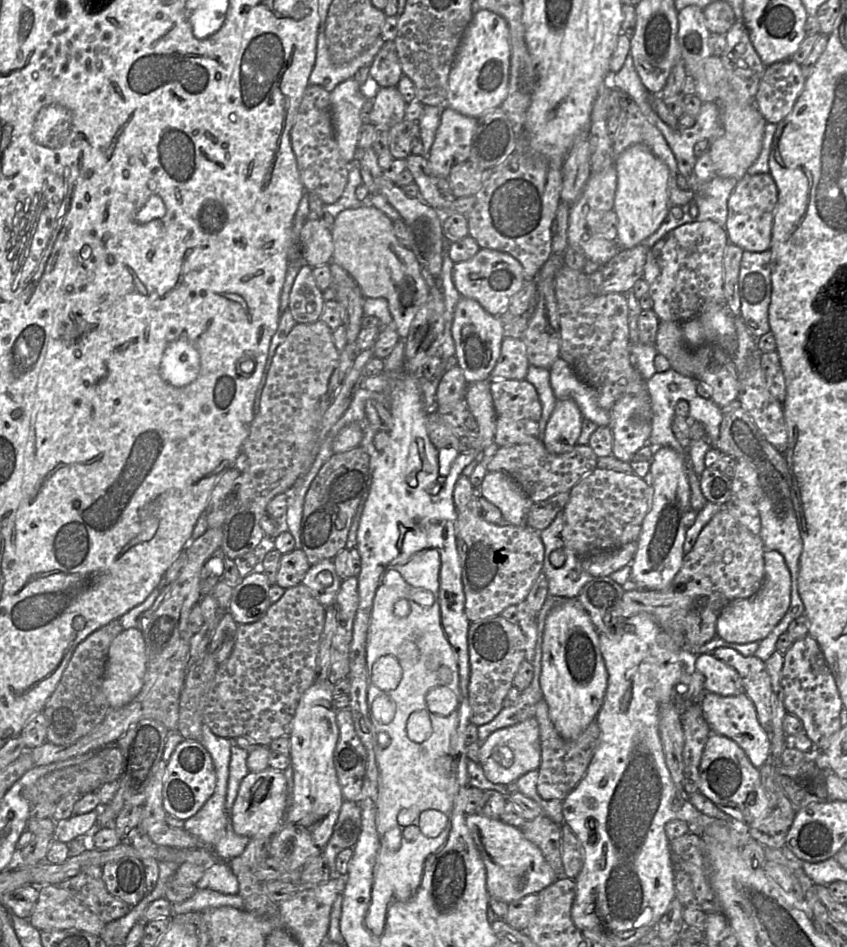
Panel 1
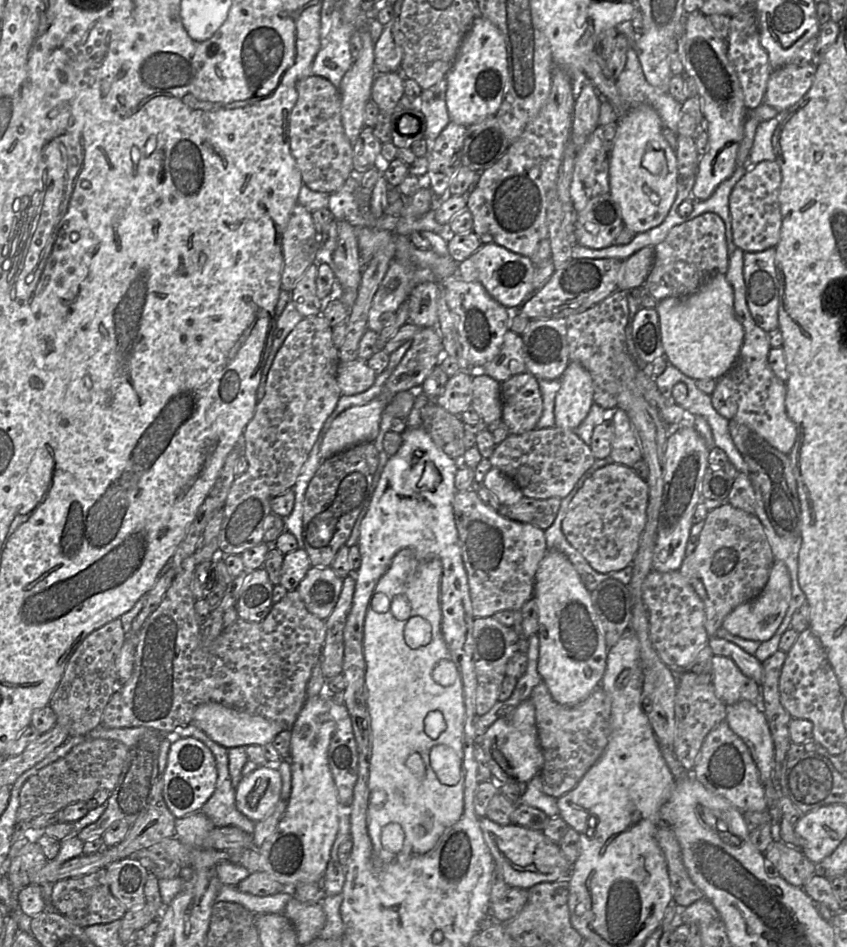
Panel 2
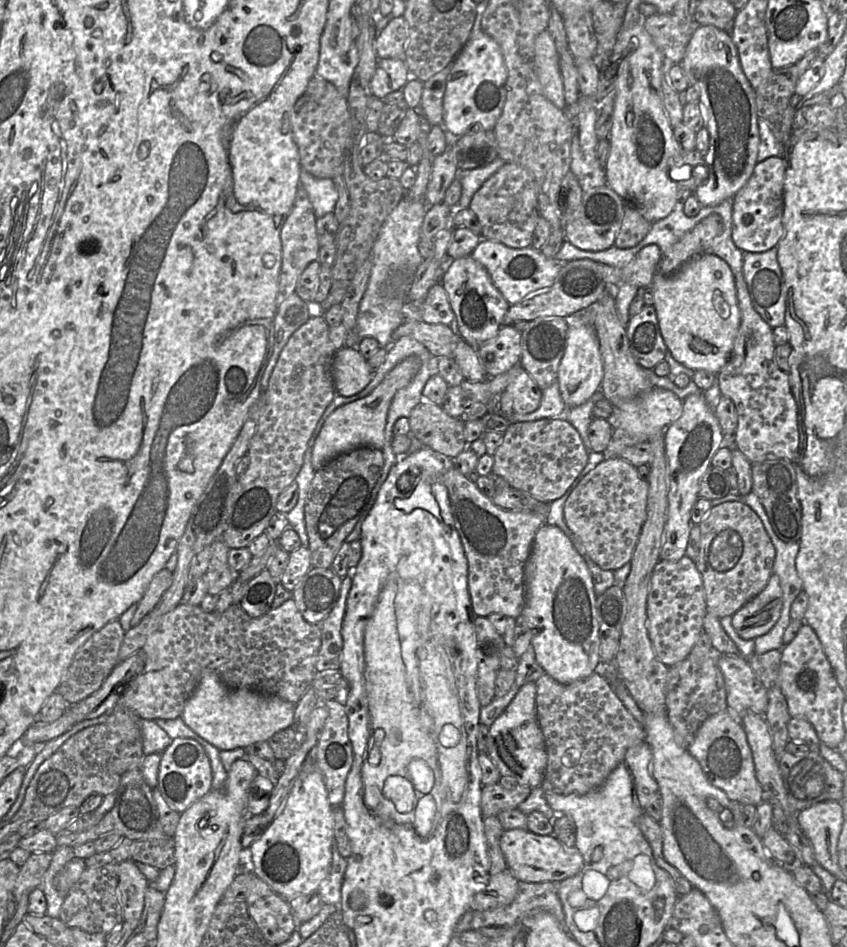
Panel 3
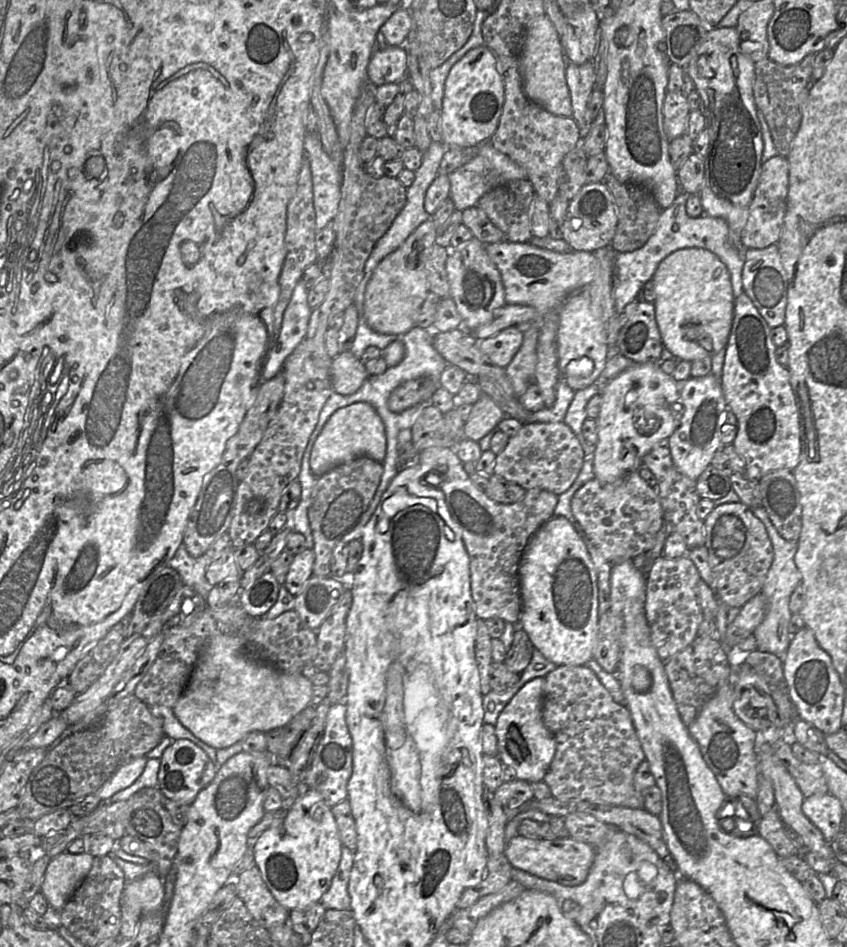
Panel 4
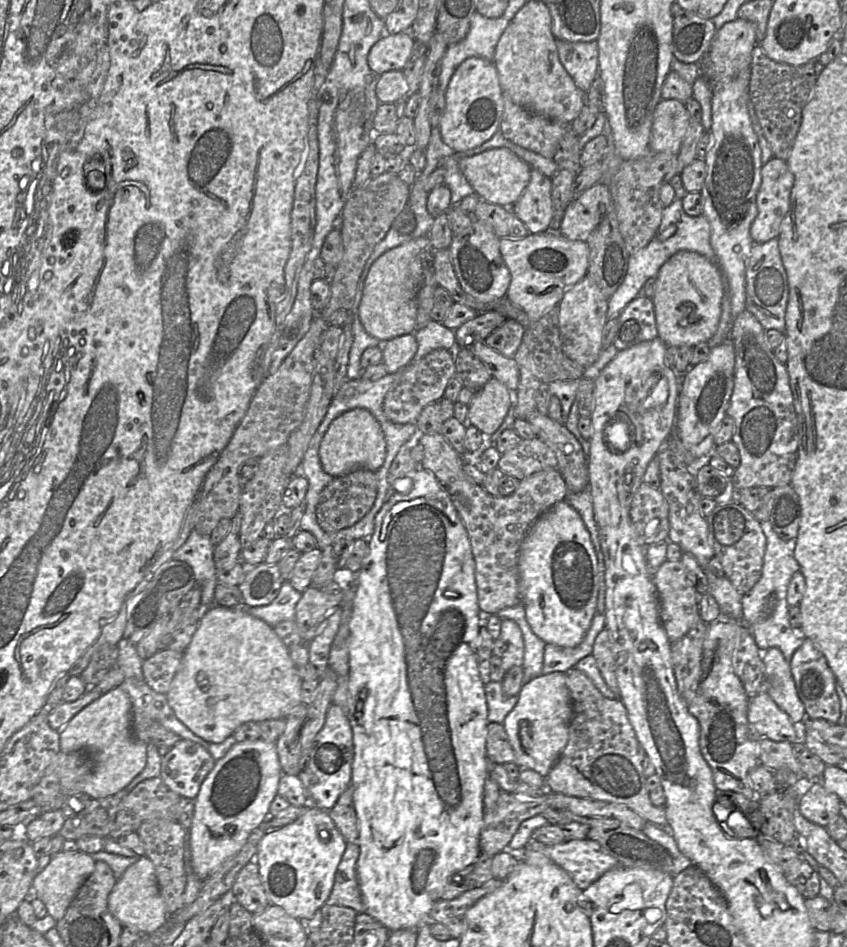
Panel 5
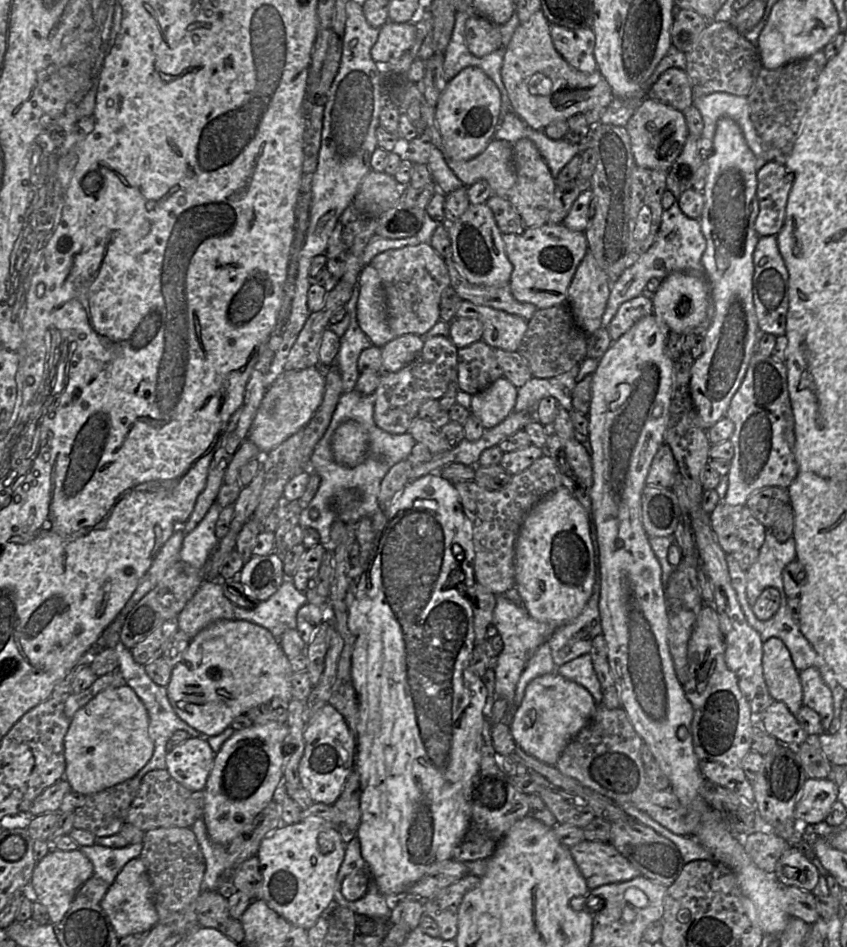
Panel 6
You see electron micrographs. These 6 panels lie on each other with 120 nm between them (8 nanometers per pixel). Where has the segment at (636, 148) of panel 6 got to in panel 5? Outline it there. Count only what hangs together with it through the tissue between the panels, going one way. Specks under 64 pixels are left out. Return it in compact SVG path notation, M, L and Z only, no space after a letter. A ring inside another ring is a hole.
M661 99L653 113L649 143L651 152L678 154L690 123L684 103L676 99Z

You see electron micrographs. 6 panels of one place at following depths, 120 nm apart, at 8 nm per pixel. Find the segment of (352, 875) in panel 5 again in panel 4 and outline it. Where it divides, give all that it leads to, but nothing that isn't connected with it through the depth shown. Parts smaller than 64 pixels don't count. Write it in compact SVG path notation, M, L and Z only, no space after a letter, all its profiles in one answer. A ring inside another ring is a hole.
M342 847L341 859L328 890L322 895L320 902L326 909L350 910L351 900L348 892L350 873L354 860L354 852Z

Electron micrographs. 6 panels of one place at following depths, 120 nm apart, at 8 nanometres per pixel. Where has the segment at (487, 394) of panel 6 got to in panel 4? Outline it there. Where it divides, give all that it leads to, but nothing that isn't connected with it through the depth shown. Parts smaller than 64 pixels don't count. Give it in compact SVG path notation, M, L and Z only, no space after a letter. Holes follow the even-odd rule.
M482 394L479 400L472 405L469 419L464 425L464 437L478 442L495 429L505 417L508 416L504 414L493 399L486 394Z

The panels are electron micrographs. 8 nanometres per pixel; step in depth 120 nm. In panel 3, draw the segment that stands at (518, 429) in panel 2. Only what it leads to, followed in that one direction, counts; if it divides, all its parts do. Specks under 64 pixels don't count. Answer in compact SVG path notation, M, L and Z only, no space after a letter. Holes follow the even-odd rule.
M524 369L520 370L515 379L506 387L505 392L512 399L515 414L529 414L540 405L542 390Z

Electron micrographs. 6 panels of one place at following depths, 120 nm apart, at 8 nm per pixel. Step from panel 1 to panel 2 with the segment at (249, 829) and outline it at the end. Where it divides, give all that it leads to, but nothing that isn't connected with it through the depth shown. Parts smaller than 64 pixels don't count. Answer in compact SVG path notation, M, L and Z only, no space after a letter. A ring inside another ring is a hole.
M272 764L259 766L236 787L237 809L253 822L267 817L281 800L282 779Z

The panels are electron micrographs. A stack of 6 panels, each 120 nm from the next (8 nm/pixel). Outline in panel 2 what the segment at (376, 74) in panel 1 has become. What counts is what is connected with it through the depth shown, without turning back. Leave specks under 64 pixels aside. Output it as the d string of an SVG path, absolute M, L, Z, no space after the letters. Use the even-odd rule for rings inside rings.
M392 21L384 26L383 32L374 46L376 73L397 72L403 58L401 46L392 30Z

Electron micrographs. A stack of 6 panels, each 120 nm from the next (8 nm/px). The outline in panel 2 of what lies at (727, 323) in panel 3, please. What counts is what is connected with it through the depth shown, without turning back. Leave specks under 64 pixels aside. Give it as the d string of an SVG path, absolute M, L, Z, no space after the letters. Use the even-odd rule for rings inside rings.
M723 273L713 275L696 292L685 298L669 297L657 302L655 309L659 316L665 359L694 380L719 380L737 359L744 339L744 329L736 317L733 304L734 291Z

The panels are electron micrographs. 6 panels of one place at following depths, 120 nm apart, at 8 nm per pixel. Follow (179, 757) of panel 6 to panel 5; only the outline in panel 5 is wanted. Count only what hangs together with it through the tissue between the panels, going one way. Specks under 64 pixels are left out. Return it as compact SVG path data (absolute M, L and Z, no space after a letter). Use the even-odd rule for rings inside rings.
M181 739L162 757L160 777L182 798L195 799L215 762L203 746Z

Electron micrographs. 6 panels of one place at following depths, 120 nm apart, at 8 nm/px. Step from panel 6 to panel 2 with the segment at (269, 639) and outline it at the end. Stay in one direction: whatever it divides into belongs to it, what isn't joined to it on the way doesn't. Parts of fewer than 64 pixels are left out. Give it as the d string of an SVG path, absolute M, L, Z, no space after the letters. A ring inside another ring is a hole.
M217 702L200 704L194 711L192 724L227 749L238 746L271 744L280 732L287 730L284 723L237 711Z

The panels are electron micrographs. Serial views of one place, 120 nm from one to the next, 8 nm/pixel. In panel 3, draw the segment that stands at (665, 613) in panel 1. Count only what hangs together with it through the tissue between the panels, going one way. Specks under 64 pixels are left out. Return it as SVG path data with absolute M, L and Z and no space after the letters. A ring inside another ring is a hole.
M743 501L724 502L712 507L699 527L700 551L694 563L702 577L707 612L719 619L732 616L766 587L773 573L775 548L759 516Z

